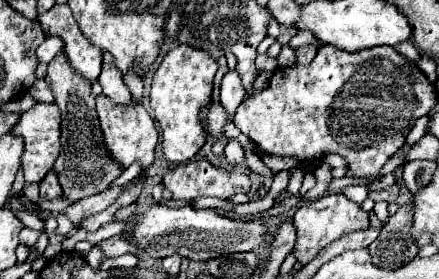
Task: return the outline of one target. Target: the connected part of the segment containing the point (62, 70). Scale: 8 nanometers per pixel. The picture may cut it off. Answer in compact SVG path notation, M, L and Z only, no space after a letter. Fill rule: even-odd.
M60 51L56 59L48 63L48 73L44 81L50 85L54 101L62 113L62 153L54 163L54 171L60 179L60 185L64 187L64 197L68 201L76 201L106 191L110 183L120 177L122 171L120 167L116 167L116 163L112 163L112 159L108 159L108 151L104 151L104 139L100 123L96 119L94 95L90 91L92 83L84 79L78 71L72 71L64 51Z

